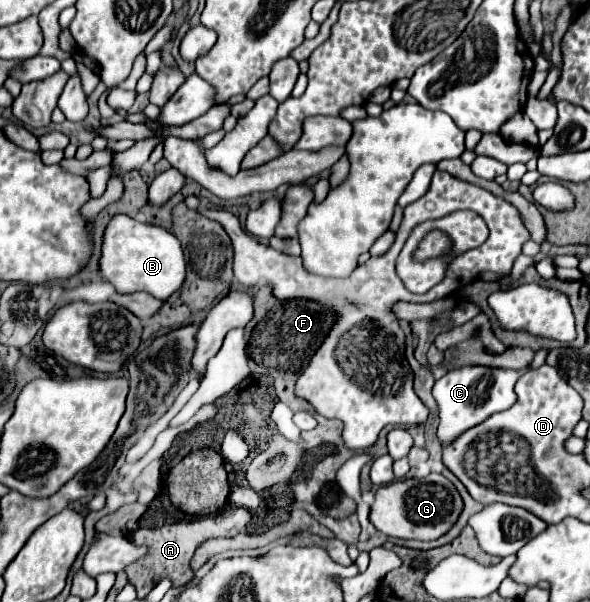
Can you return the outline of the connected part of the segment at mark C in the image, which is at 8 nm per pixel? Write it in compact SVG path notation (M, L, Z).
M463 365L457 369L447 371L439 381L433 385L433 397L437 399L439 407L439 429L437 435L441 443L451 443L455 437L459 437L469 427L485 421L489 415L497 411L509 409L517 401L515 383L523 375L523 369L495 369L495 367L483 367L483 365Z

